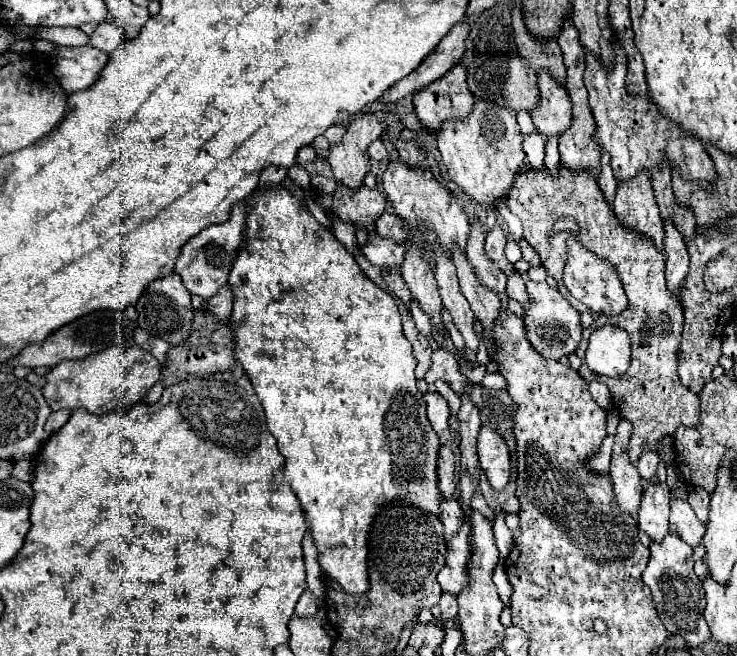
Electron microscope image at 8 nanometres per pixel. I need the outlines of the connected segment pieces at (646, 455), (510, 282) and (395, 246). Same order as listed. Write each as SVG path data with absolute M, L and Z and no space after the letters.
M645 448L645 450L641 452L641 458L639 458L639 462L637 462L637 468L641 470L641 476L643 476L645 480L653 480L655 474L657 474L657 464L659 464L657 452Z
M513 272L513 274L507 278L507 294L509 294L509 298L519 300L523 308L525 308L525 304L529 302L527 290L525 290L525 282L523 282L523 276L521 276L519 272Z
M371 232L367 244L363 246L363 254L379 268L393 268L405 258L405 244Z

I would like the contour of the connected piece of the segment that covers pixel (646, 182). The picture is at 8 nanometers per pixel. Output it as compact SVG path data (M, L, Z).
M639 170L631 180L617 184L613 210L621 224L651 238L661 248L661 216L655 202L649 170Z

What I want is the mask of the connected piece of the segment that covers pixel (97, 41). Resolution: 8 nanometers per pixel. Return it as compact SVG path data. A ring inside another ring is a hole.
M105 22L99 24L99 28L93 32L93 36L89 38L89 44L105 54L111 54L113 50L117 50L117 46L125 40L123 30L119 28L117 22Z

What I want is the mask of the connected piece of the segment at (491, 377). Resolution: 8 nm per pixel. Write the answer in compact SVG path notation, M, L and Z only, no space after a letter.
M485 374L485 378L479 382L481 388L491 390L505 390L505 380L501 380L501 374Z

